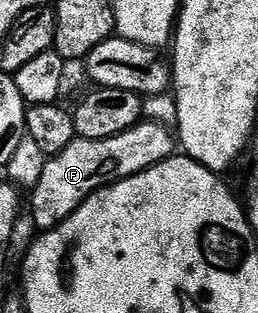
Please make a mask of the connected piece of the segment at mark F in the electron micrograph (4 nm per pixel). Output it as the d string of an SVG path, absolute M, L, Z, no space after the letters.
M142 120L132 130L107 140L76 137L71 144L67 144L67 148L63 148L63 152L52 155L46 161L42 174L32 183L33 199L29 202L29 210L33 213L33 222L38 231L54 230L67 221L96 190L149 170L155 164L174 157L174 154L174 131L148 120Z

